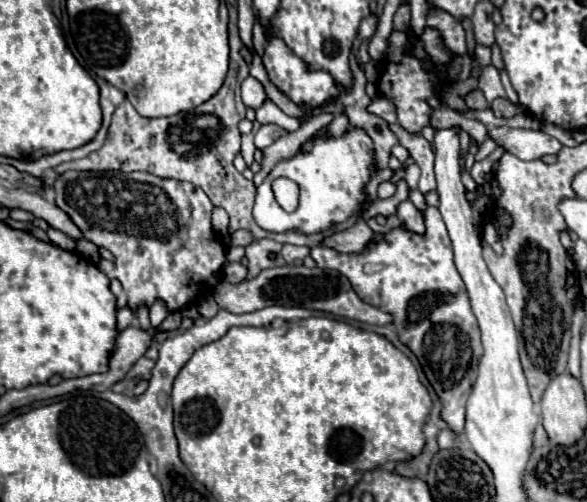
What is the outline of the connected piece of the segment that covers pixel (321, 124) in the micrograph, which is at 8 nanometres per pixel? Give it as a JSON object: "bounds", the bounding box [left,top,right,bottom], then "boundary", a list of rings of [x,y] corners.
{"bounds":[255,112,335,184],"boundary":[[[323,112],[319,116],[313,116],[309,118],[297,132],[289,132],[287,136],[279,138],[277,142],[273,142],[269,148],[265,148],[265,160],[263,160],[263,166],[261,170],[255,174],[255,184],[259,184],[261,180],[267,178],[267,174],[275,168],[277,162],[283,162],[283,160],[289,160],[293,158],[297,152],[299,152],[299,146],[309,138],[313,136],[319,128],[325,128],[329,126],[329,122],[335,118],[333,112]]]}

